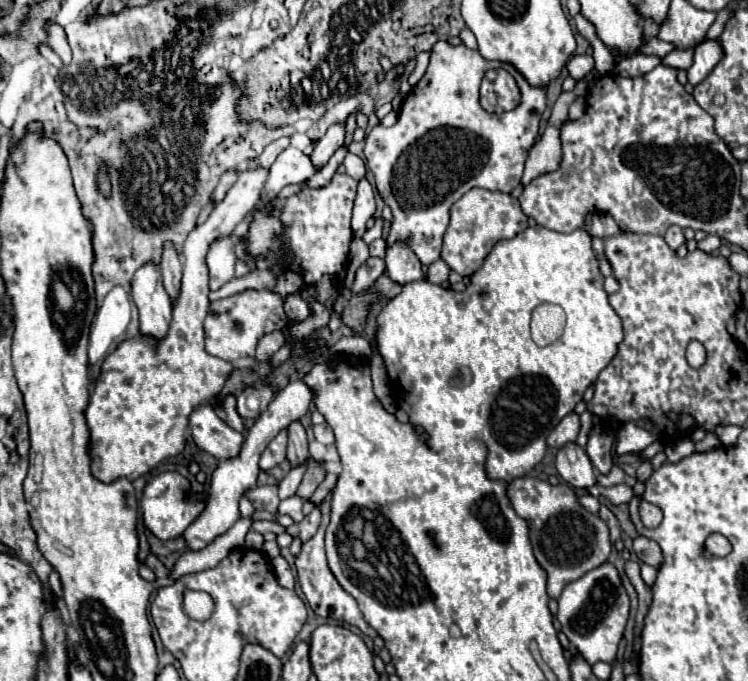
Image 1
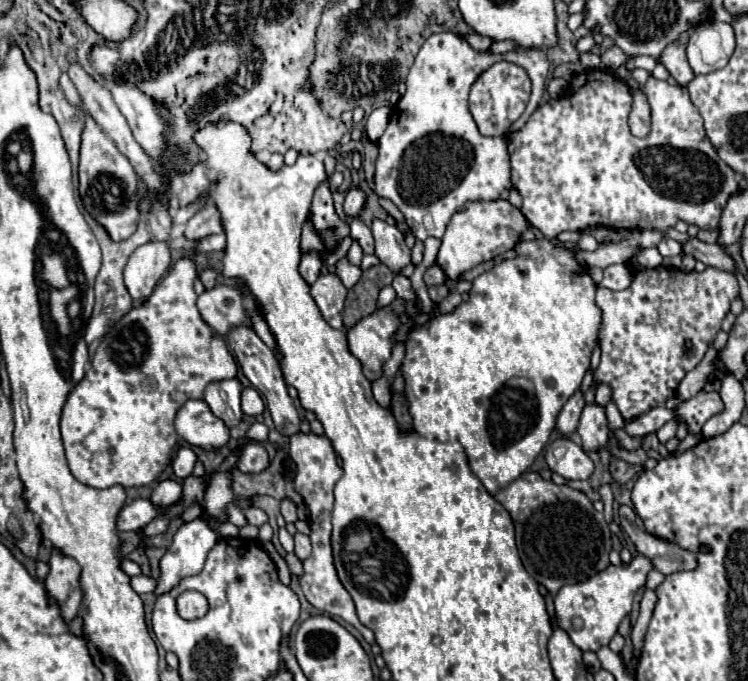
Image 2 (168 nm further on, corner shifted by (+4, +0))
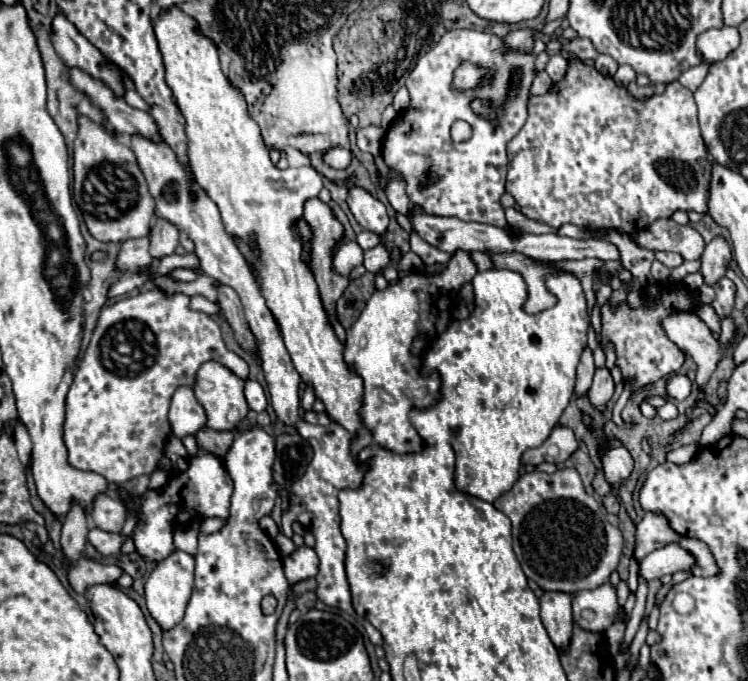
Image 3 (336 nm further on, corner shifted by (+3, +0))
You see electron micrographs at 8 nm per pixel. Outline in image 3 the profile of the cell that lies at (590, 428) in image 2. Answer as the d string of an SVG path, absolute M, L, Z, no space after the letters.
M598 369L594 373L594 383L588 391L588 399L590 399L592 407L598 409L600 413L606 411L606 405L608 405L612 393L614 393L614 381L610 377L610 371L608 369Z

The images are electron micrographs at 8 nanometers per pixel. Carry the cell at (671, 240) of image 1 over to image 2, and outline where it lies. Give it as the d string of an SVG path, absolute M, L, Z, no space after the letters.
M667 237L657 245L657 249L659 249L659 253L663 257L677 257L677 255L681 255L681 245L677 241L673 241L673 239L667 239Z

